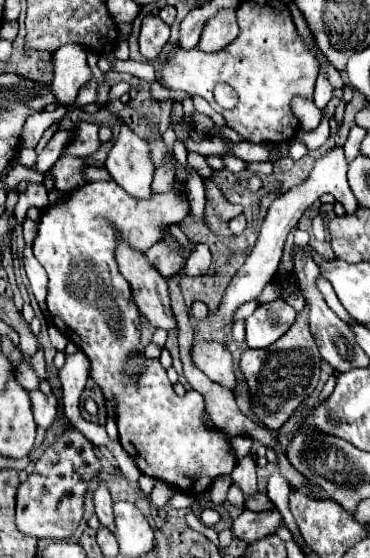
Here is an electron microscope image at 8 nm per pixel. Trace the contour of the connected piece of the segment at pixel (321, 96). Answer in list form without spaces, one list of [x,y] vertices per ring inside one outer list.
[[[318,73],[318,81],[316,81],[316,91],[314,91],[314,103],[324,109],[326,103],[332,99],[332,91],[334,87],[330,85],[330,81],[326,79],[324,73]]]

